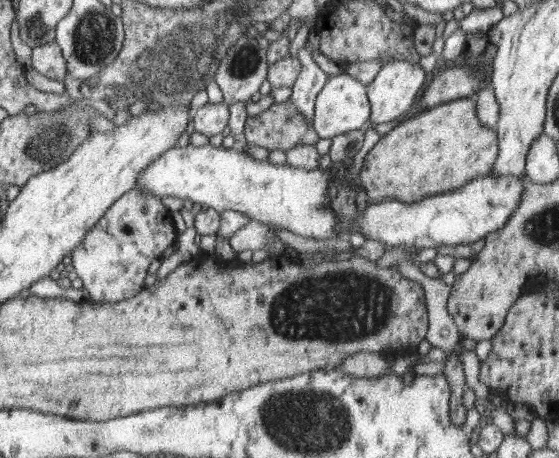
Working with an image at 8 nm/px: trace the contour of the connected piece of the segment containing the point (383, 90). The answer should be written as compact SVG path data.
M390 61L381 66L378 75L368 84L369 98L372 103L372 118L374 124L386 124L404 116L410 109L417 96L421 96L426 82L426 74L419 63L402 61Z

